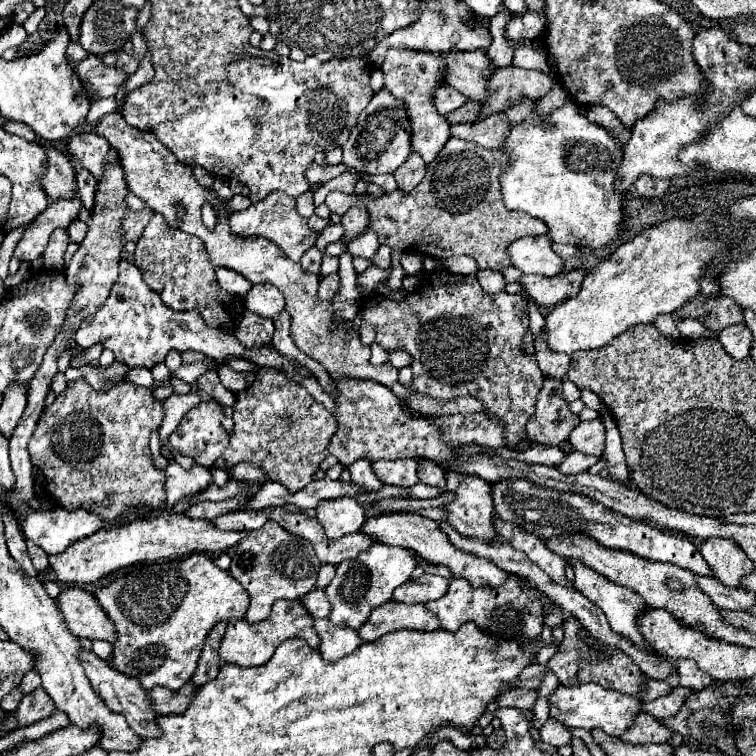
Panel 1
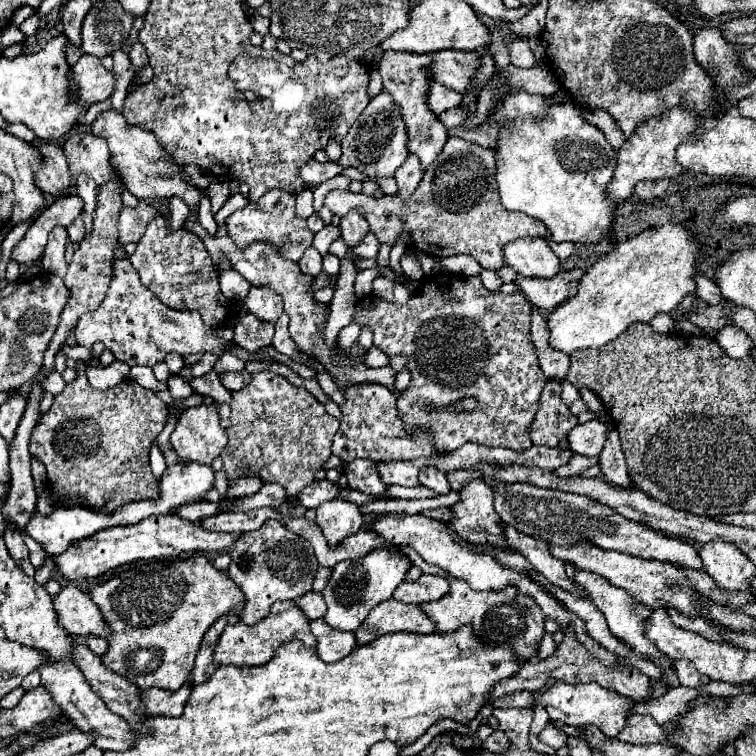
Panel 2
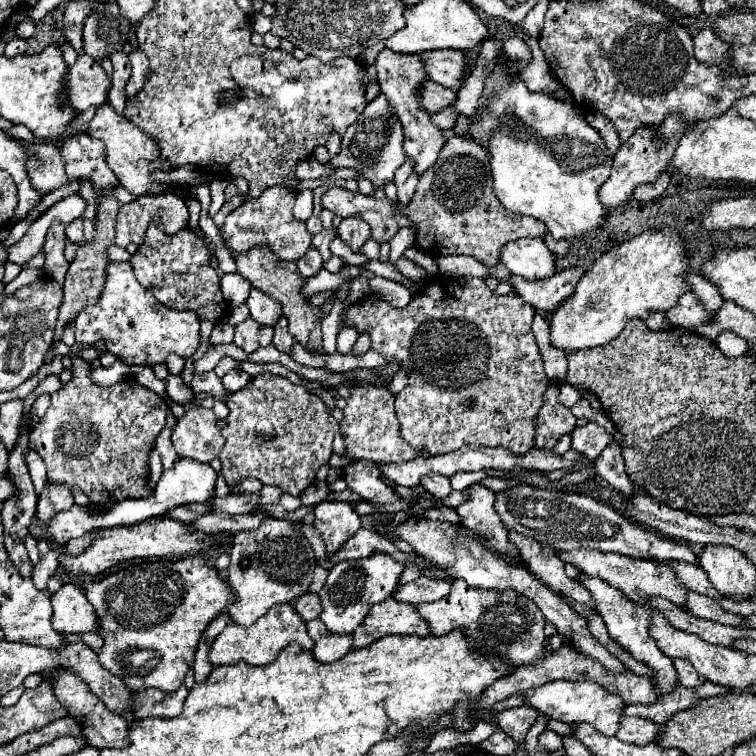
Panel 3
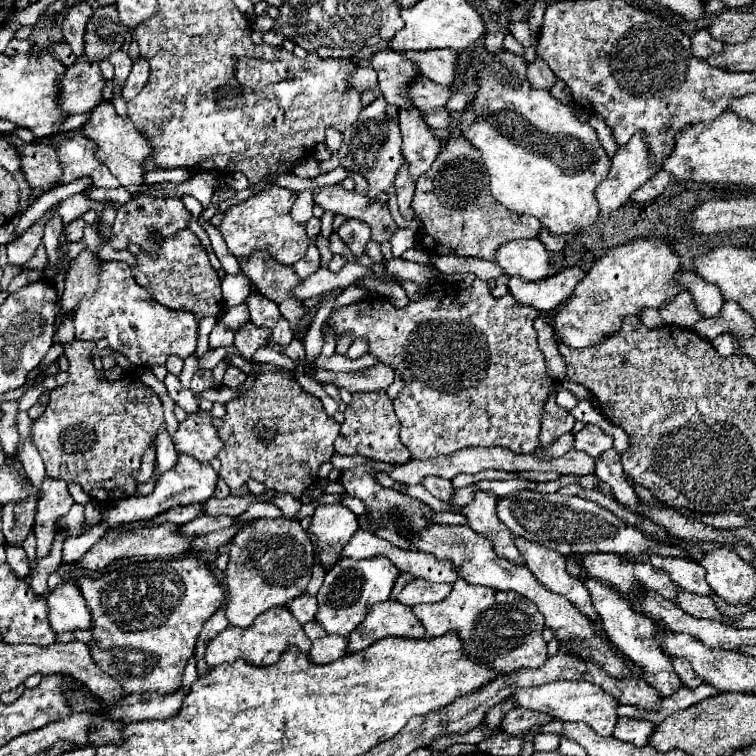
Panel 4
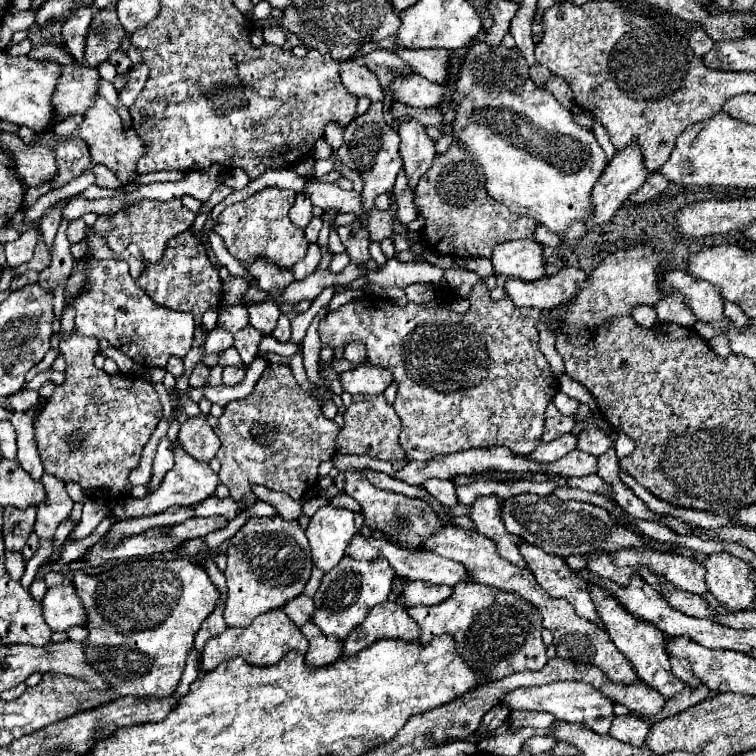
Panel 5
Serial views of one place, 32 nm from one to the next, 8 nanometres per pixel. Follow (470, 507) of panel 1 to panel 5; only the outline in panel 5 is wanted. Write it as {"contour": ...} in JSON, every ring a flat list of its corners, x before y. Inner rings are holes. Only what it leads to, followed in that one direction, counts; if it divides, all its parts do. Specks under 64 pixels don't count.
{"contour":[[478,496,476,502,472,504,470,518,476,524,478,532,490,538,496,546,498,552,506,556,506,560,518,564,520,568,526,568,524,558,518,552,518,542,520,536,512,536,502,522,502,506,496,496]]}

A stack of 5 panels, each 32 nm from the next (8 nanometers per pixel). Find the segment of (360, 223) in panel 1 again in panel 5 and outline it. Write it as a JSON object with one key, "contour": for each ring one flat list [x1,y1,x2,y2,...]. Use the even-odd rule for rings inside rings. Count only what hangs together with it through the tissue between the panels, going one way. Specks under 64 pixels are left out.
{"contour":[[358,222,350,224,350,226,338,226,338,234,342,244,346,246,346,254,350,256,350,260,358,266,358,268,366,268,366,262,370,260,368,256,368,232,364,228,360,228]]}

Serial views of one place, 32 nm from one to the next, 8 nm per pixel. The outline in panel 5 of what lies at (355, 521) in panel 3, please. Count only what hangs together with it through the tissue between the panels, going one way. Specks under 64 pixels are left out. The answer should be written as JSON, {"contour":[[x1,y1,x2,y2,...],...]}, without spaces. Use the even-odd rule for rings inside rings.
{"contour":[[320,508,306,528,314,566,324,574,330,572,342,560,354,534,354,514,348,508]]}

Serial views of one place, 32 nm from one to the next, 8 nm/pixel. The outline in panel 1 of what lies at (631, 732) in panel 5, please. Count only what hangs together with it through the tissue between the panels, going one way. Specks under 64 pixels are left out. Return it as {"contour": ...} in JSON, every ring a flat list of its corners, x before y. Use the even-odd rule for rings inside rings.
{"contour":[[636,714,632,726,620,736,622,742,632,742,632,744,648,744,648,742,664,744,670,738,672,732,650,714]]}

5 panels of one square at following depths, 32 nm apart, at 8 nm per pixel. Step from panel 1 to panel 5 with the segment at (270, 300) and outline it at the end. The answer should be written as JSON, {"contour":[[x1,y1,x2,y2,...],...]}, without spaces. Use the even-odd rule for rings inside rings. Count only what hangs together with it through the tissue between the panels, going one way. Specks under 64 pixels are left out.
{"contour":[[264,302,264,304,250,304,248,312,250,312,250,326,260,330,264,336,270,336,280,318,280,308,272,302]]}

